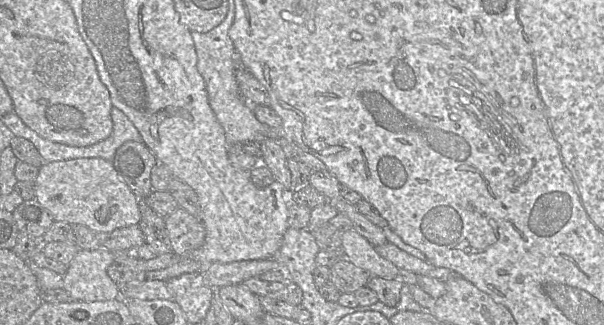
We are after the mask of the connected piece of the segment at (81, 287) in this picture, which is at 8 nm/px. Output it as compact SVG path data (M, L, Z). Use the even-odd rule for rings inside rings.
M105 248L80 249L64 274L63 288L72 300L95 302L121 298L107 269L115 263L114 252Z

